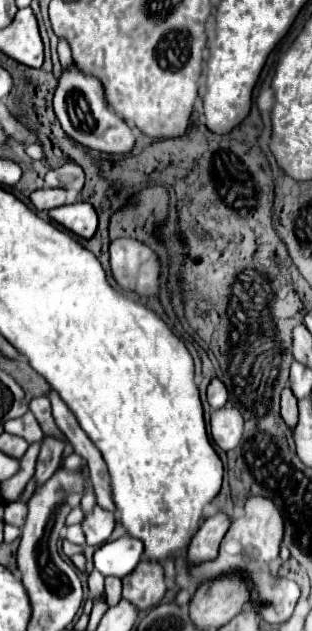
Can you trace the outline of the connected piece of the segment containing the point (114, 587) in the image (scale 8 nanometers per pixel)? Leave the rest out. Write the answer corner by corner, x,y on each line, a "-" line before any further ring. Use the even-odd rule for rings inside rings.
107,577
105,579
105,601
109,607
121,601
121,579
117,577

